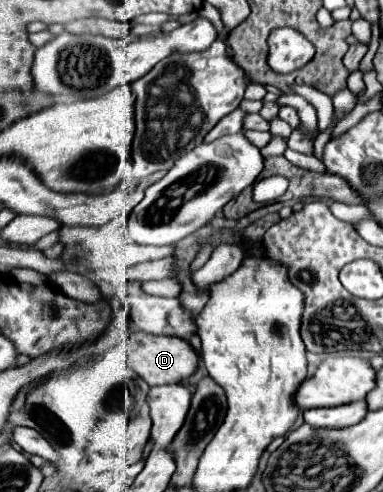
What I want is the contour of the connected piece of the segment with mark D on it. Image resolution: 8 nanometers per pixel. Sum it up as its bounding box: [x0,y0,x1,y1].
[125,332,199,386]

